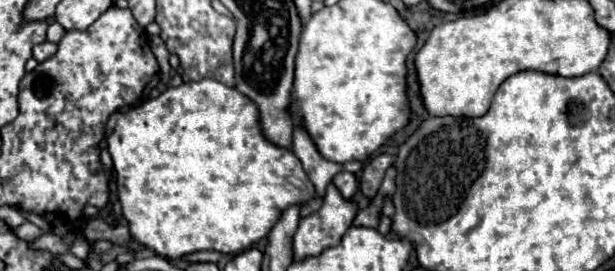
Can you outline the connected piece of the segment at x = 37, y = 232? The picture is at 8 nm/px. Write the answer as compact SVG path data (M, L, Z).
M26 222L22 225L20 225L16 229L16 234L19 238L31 242L35 240L37 237L41 236L42 231L39 227L34 225L31 222Z

